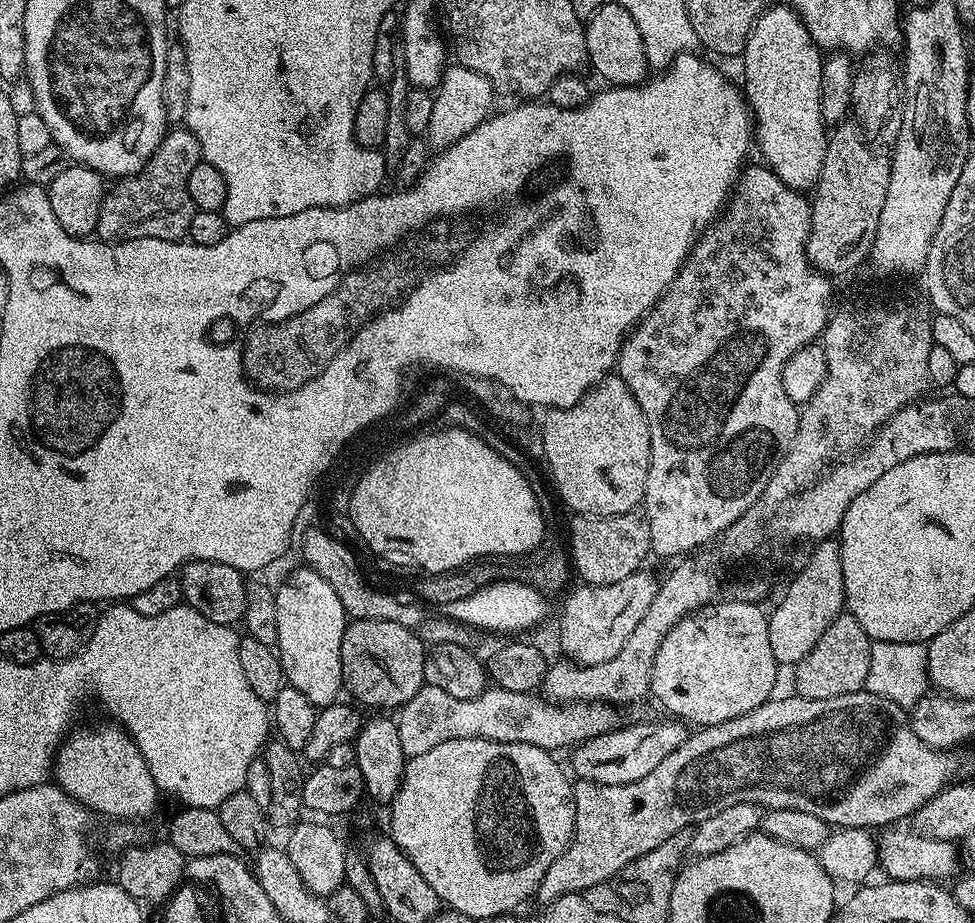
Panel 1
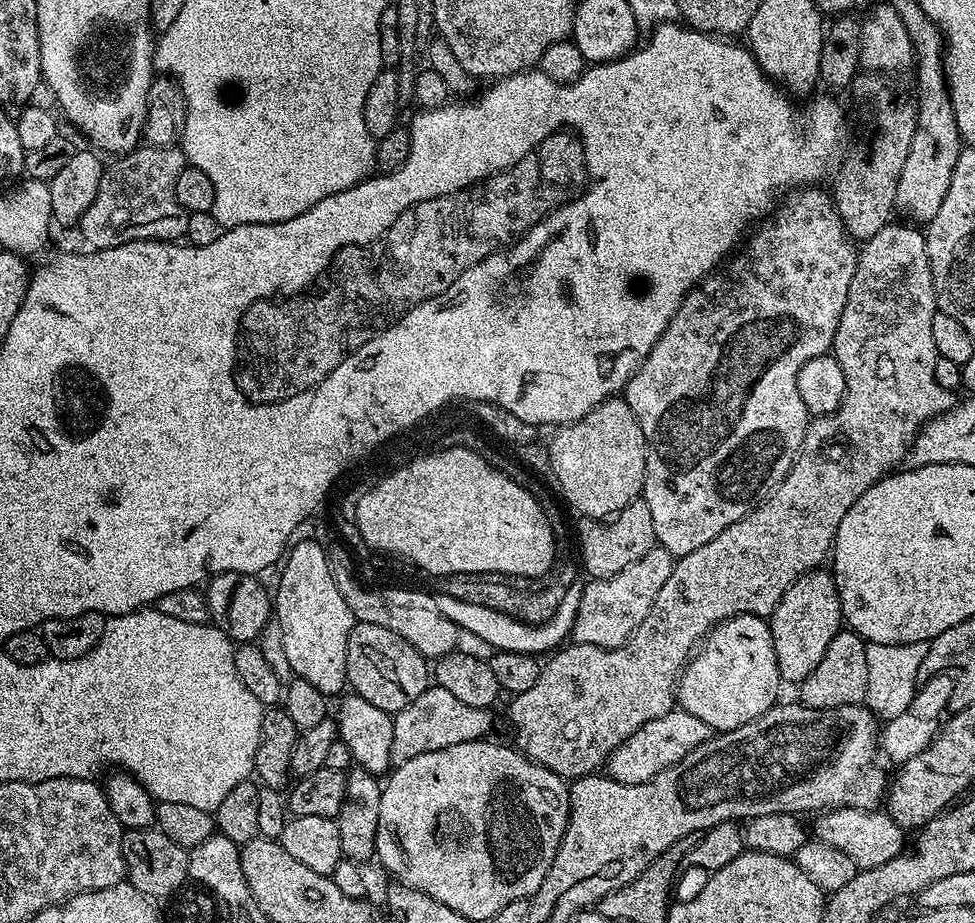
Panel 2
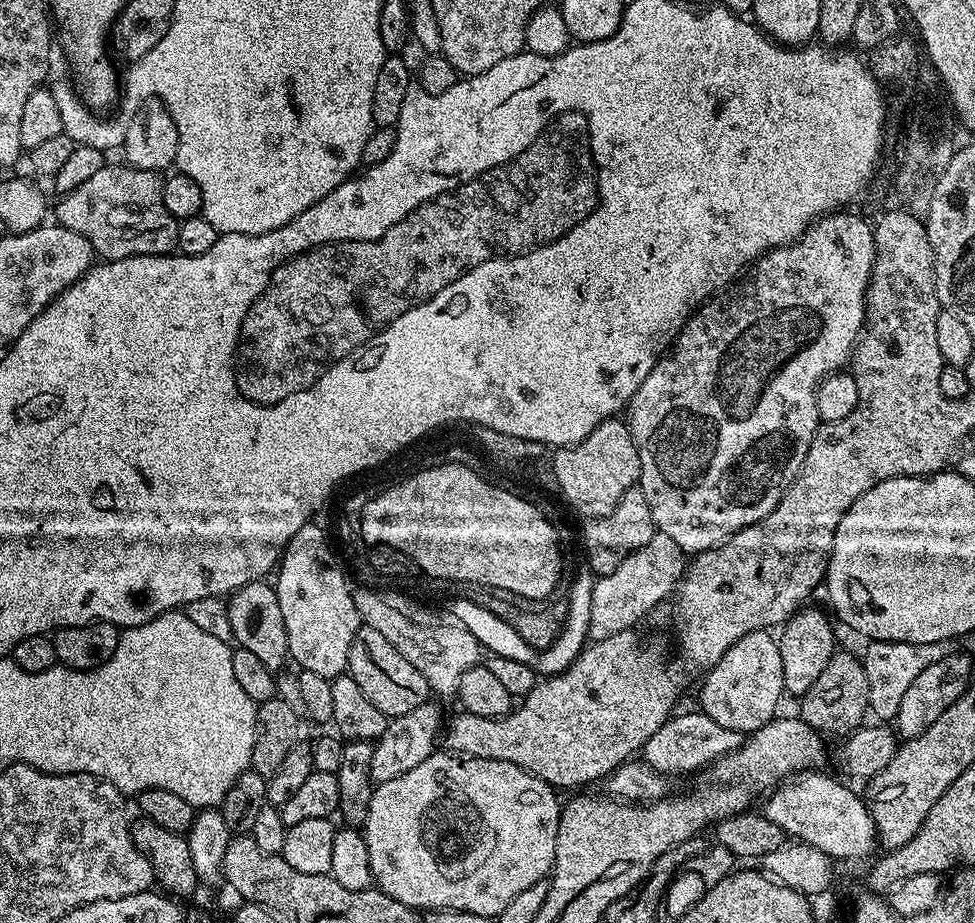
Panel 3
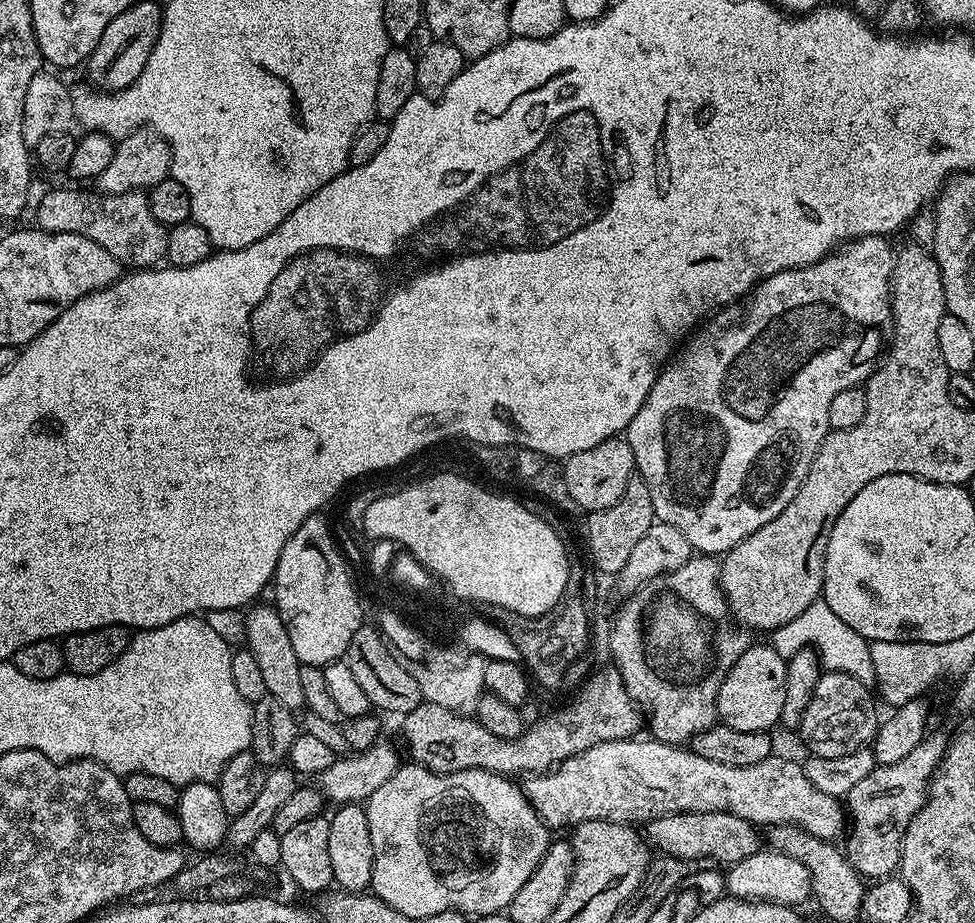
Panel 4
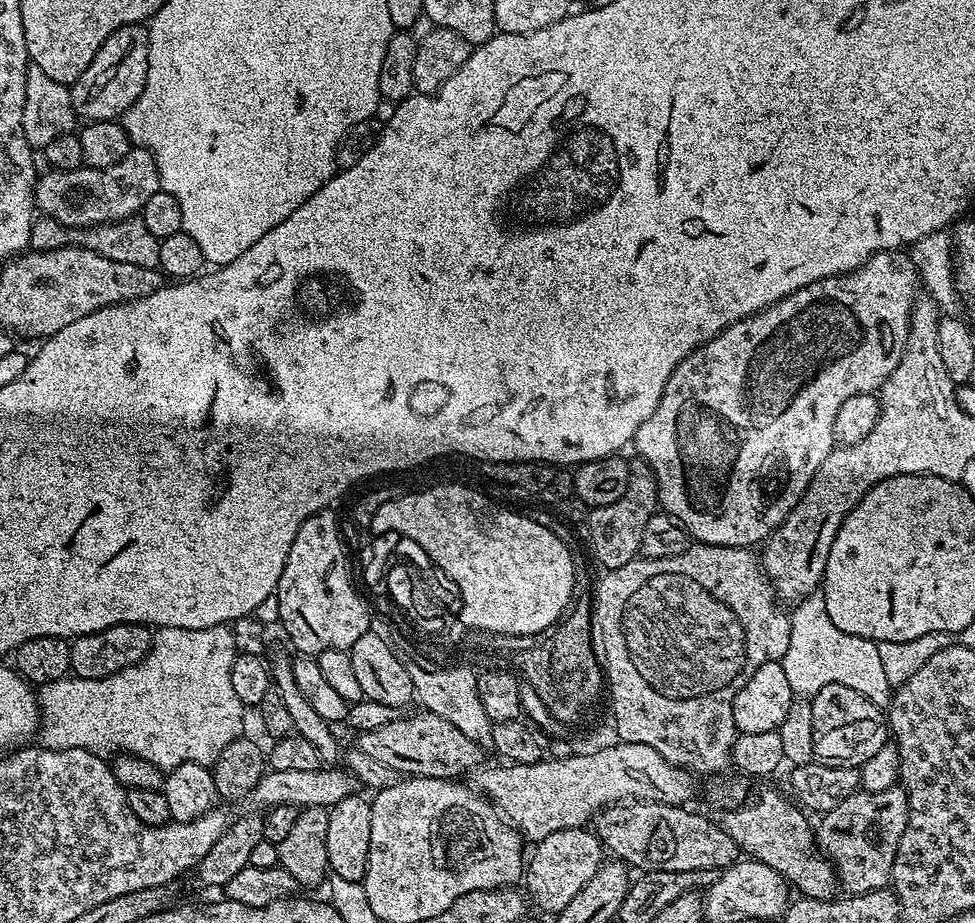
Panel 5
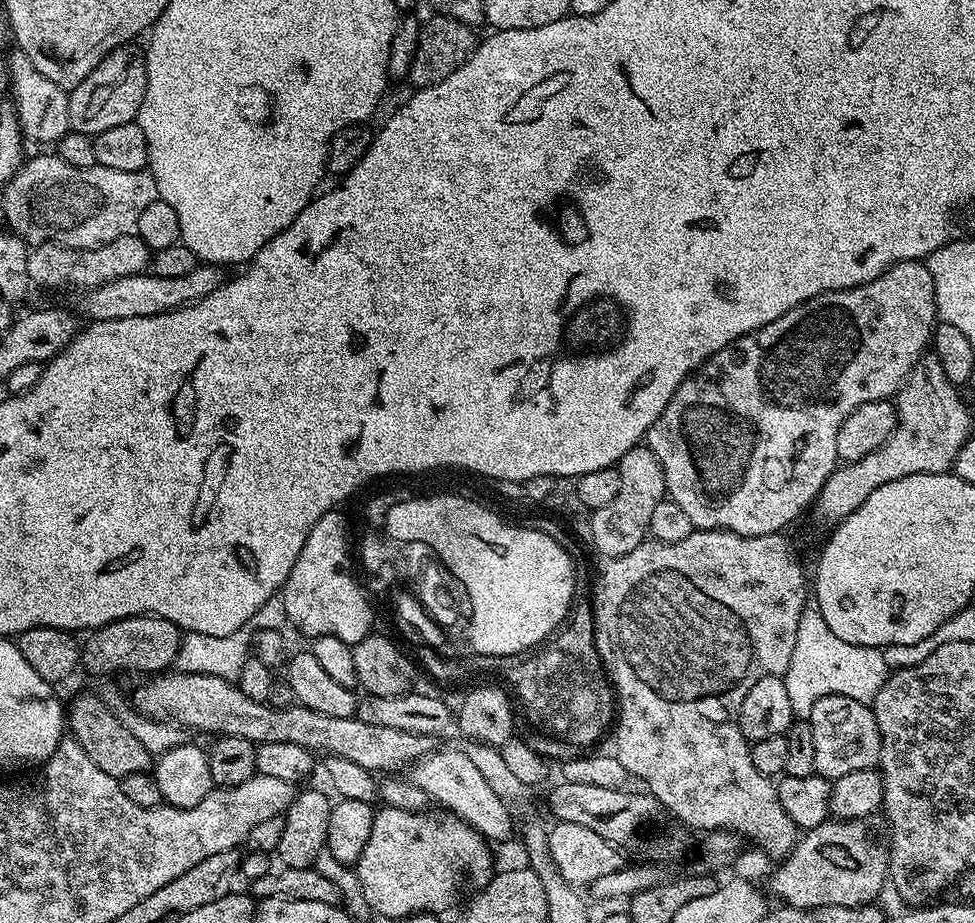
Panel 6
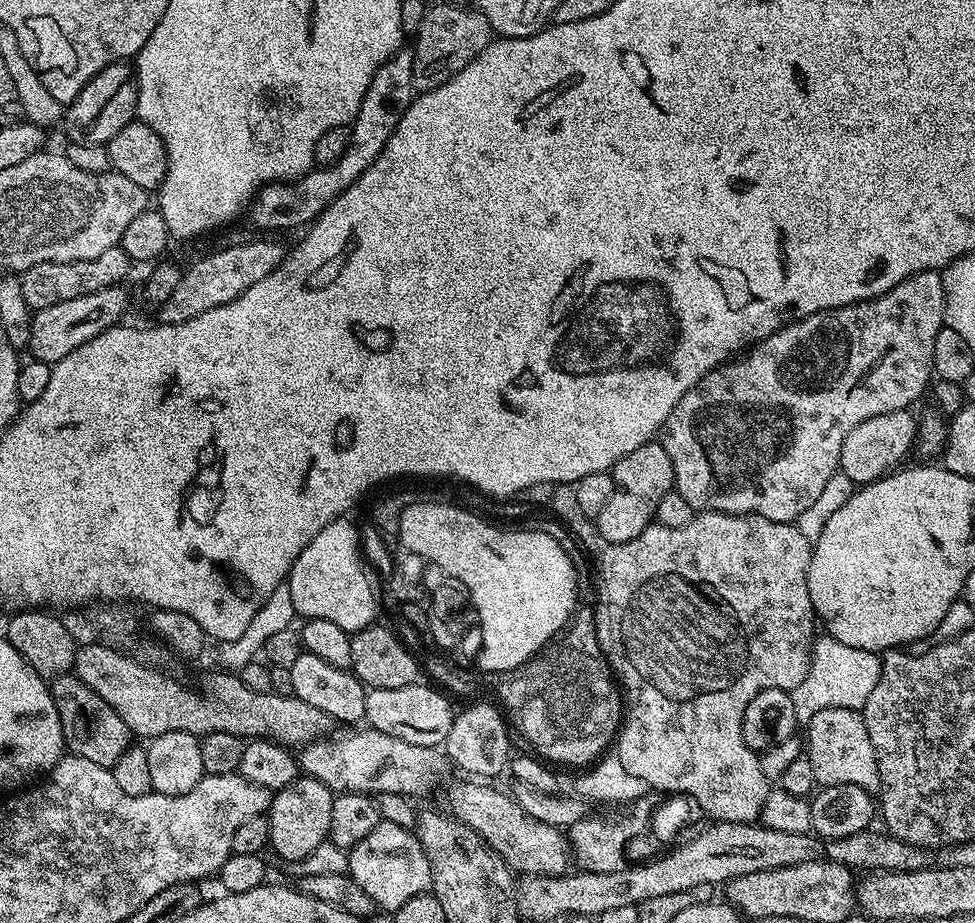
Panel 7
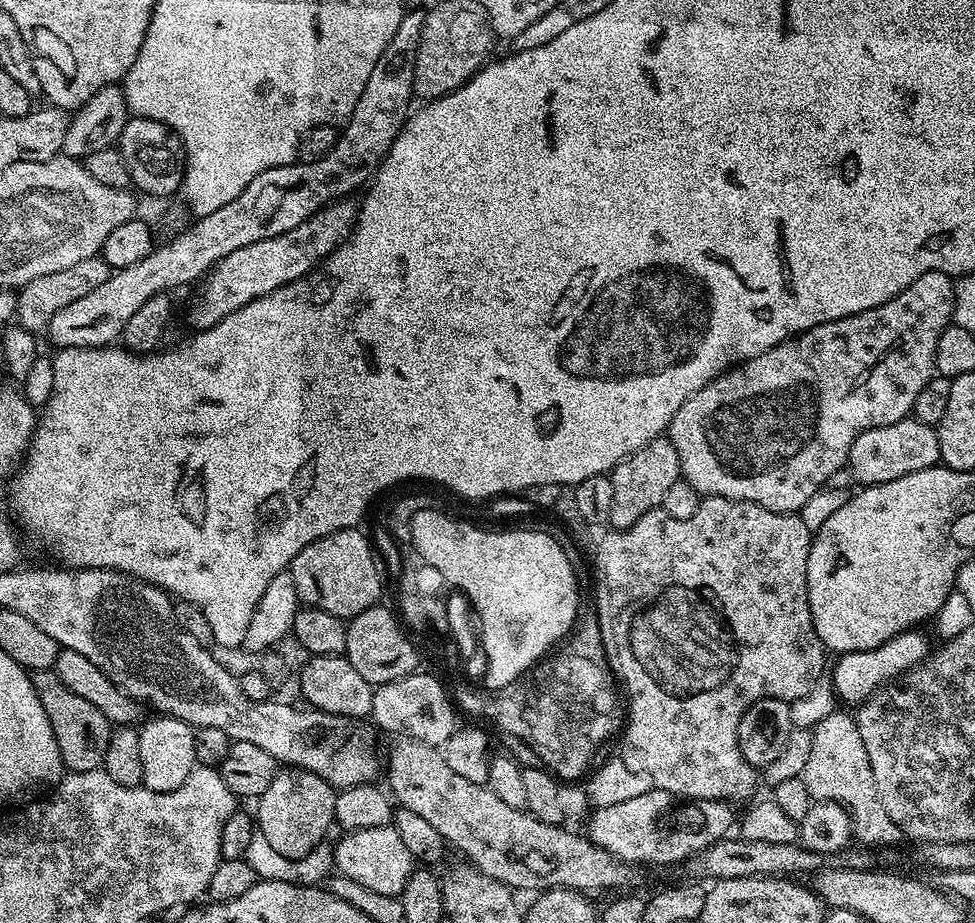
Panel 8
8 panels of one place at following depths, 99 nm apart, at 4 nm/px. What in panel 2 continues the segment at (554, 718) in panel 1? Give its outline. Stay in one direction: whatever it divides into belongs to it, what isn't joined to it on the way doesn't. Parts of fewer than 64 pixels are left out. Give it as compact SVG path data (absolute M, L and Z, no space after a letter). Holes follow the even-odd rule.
M430 686L418 694L410 706L392 717L394 738L390 745L390 758L393 765L410 762L410 758L418 758L418 754L430 754L434 750L446 750L446 746L458 746L458 742L485 739L492 728L492 714L489 709L458 702L450 690Z

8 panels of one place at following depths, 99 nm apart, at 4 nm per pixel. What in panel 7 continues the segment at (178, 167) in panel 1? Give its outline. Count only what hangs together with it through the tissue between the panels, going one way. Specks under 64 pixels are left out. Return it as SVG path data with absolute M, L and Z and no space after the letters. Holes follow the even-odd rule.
M117 246L106 250L106 254L98 254L98 258L82 262L42 262L38 266L30 266L30 270L19 277L19 282L22 294L26 294L26 302L35 310L54 302L82 298L82 294L94 294L98 290L123 285L131 268L134 268L133 260L125 254L123 248Z

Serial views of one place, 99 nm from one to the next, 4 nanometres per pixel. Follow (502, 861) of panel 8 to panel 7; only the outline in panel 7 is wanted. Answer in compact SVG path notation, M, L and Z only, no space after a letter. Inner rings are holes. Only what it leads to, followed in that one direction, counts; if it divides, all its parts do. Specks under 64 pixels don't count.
M468 783L472 784L456 784L449 790L447 811L480 835L484 843L505 860L513 873L524 876L563 876L569 871L570 845L567 835L561 829L546 826L546 822L538 822L538 818L530 818L530 814L526 814L526 810L522 810L522 806L518 806L518 802L507 791L499 792L488 785L491 783Z

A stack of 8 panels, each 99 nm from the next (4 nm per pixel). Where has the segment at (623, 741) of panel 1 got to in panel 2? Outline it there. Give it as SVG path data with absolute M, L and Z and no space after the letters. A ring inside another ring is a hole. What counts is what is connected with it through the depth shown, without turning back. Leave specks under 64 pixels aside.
M673 710L662 714L662 718L654 718L646 722L626 742L622 742L608 756L606 775L619 784L645 784L650 778L657 776L662 770L674 766L674 762L682 762L690 750L702 746L710 735L710 729L702 718L694 718L694 714L683 710Z

